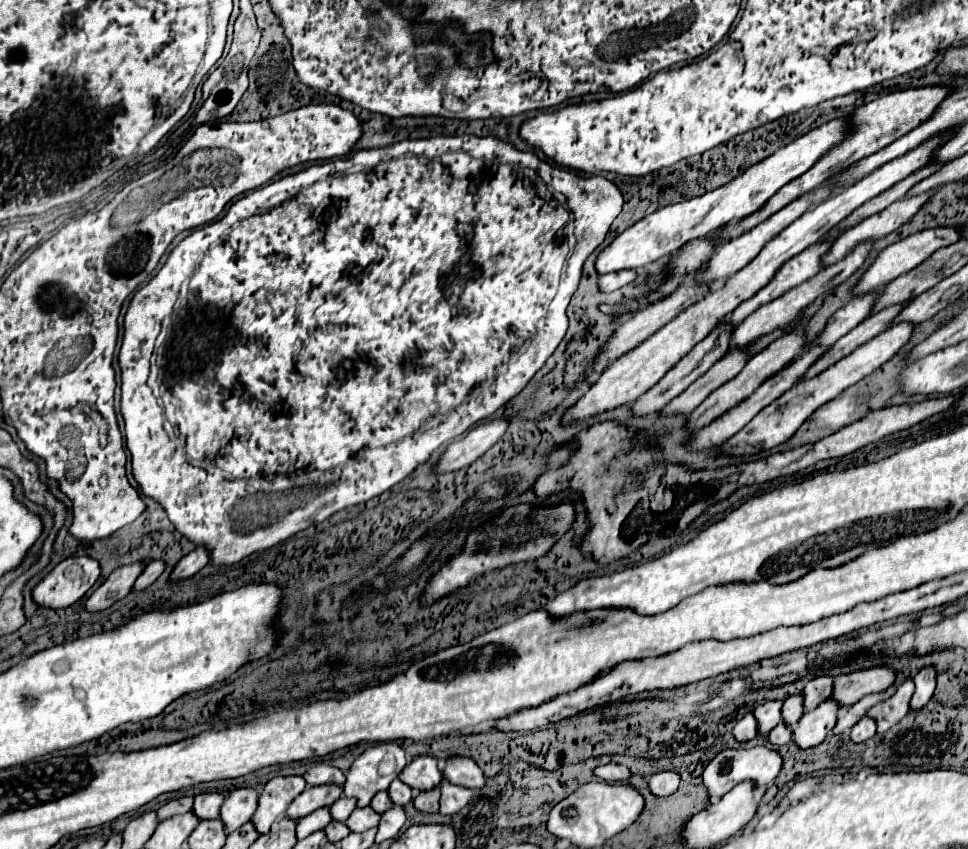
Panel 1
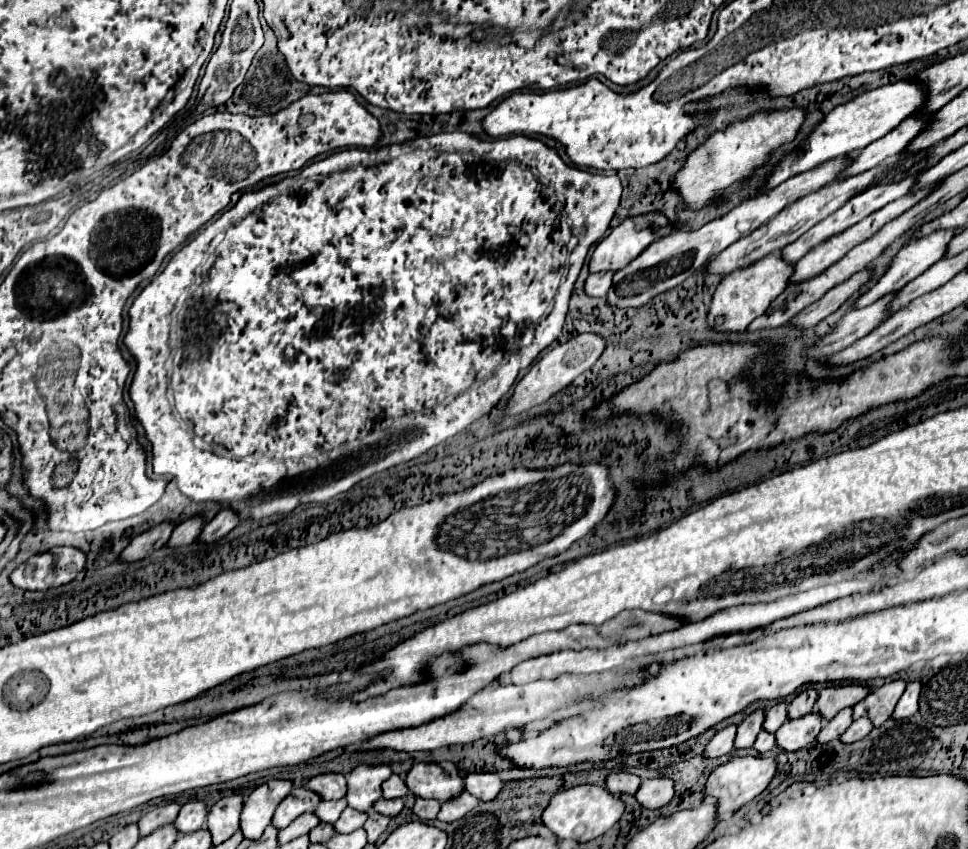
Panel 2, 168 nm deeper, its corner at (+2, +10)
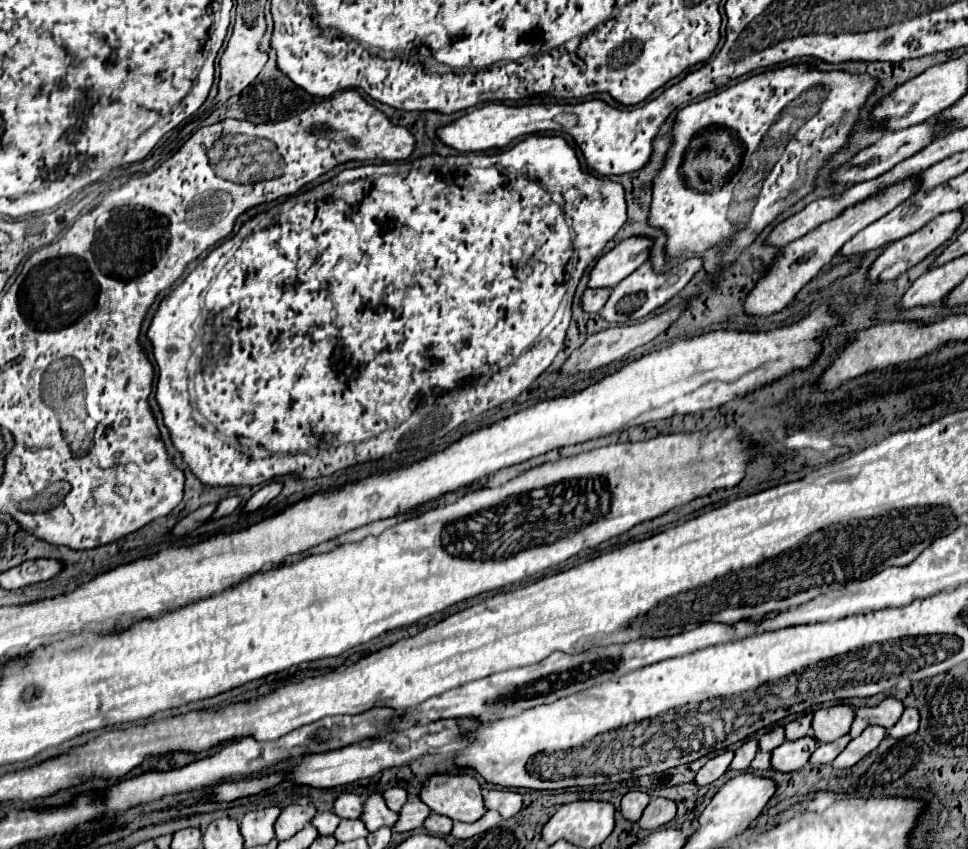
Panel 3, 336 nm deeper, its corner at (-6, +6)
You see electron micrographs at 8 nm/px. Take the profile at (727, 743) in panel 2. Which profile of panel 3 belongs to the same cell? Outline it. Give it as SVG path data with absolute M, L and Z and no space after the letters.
M725 751L725 753L721 753L721 755L717 755L715 759L707 761L707 763L699 769L699 773L695 775L695 785L709 785L709 783L717 781L717 779L727 771L731 759L733 759L733 753L731 753L731 751Z

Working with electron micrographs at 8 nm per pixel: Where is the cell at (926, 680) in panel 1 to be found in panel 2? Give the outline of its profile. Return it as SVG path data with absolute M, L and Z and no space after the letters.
M913 679L907 683L907 689L903 693L903 697L899 699L893 719L905 719L911 717L919 711L919 695L921 695L921 679Z

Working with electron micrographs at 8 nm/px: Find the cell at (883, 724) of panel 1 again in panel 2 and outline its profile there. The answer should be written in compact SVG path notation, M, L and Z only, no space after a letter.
M895 679L895 681L885 683L879 689L875 689L873 693L869 693L865 699L861 699L853 707L853 719L869 717L871 723L875 727L879 727L893 715L893 709L905 691L905 685L907 683L903 679Z

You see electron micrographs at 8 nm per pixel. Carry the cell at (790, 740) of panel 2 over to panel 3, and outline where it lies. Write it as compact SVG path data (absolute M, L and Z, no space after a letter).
M803 737L801 741L785 741L781 747L771 751L771 769L781 773L797 771L809 761L815 747L817 741L813 737Z

